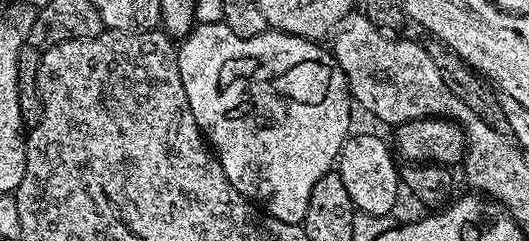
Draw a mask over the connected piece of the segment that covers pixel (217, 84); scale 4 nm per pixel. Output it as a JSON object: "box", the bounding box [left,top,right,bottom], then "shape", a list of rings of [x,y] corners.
{"box":[176,23,354,225],"shape":[[[200,23],[179,42],[176,55],[178,71],[182,75],[182,87],[186,87],[186,99],[190,103],[190,111],[216,160],[220,162],[226,179],[243,197],[259,203],[269,217],[291,225],[300,225],[303,222],[306,207],[310,207],[310,191],[314,191],[314,183],[318,183],[318,179],[322,179],[322,175],[326,175],[333,168],[336,158],[340,156],[340,149],[353,128],[351,125],[354,102],[348,91],[348,80],[344,72],[340,70],[336,58],[325,46],[324,49],[322,46],[323,44],[309,41],[306,37],[296,37],[292,33],[279,31],[259,33],[250,39],[242,39],[238,35],[234,35],[234,31],[230,31],[230,27],[226,27],[223,23],[216,23],[216,25]]]}

